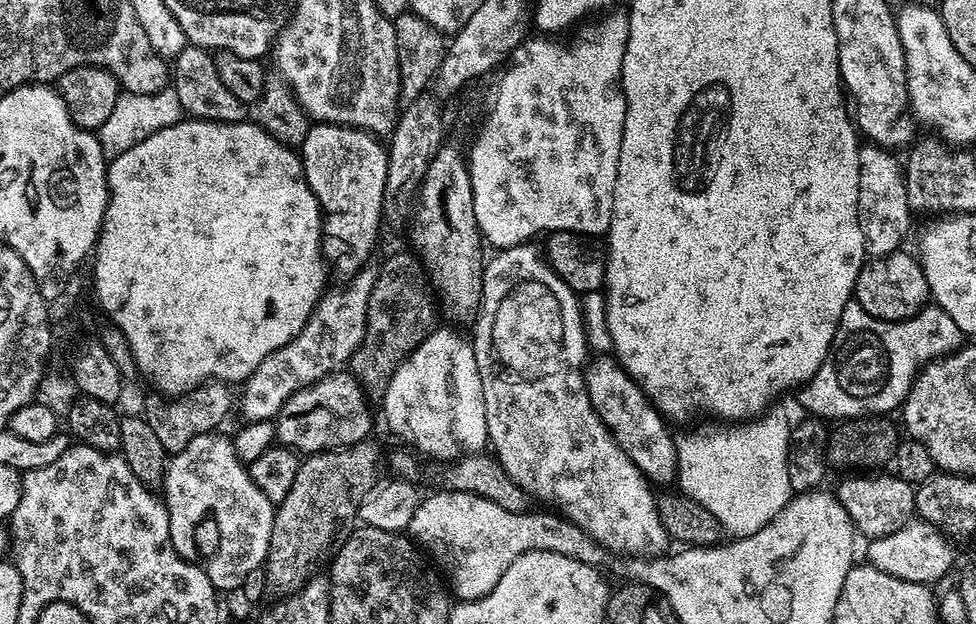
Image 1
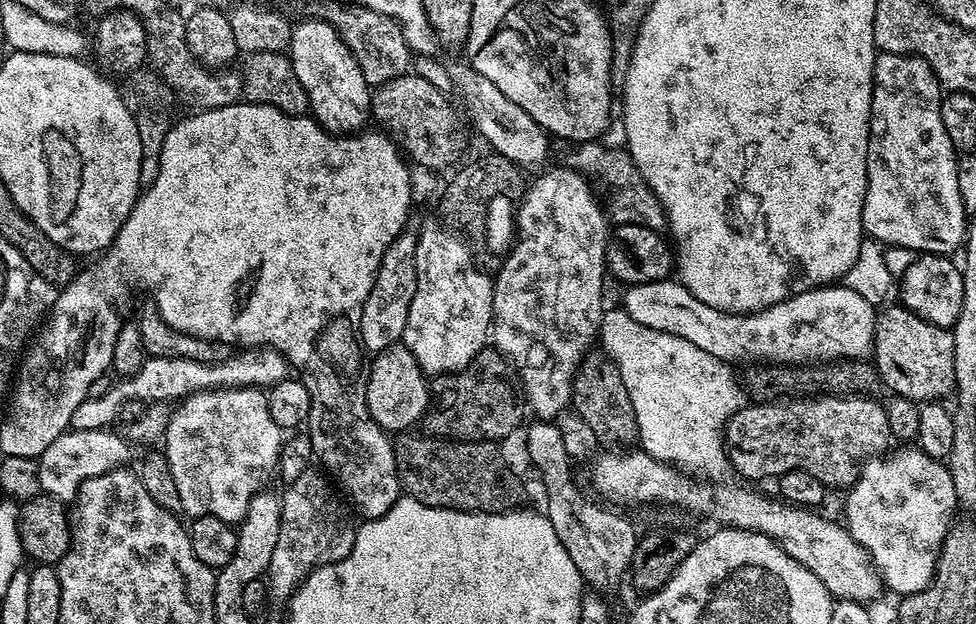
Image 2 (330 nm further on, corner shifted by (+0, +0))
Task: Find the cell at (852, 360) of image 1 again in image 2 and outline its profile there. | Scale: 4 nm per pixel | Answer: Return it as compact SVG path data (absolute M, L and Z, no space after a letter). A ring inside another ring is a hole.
M672 278L649 284L634 284L625 287L623 291L622 307L630 318L634 318L634 322L642 326L650 326L650 330L674 334L674 338L686 338L686 342L698 346L698 350L706 350L706 354L714 354L714 358L725 362L748 360L744 362L801 365L805 362L863 360L873 351L876 343L877 309L854 290L845 286L812 288L809 292L791 296L766 310L757 312L714 310L714 306L706 306L706 302L698 302L698 298L690 294L687 286Z

